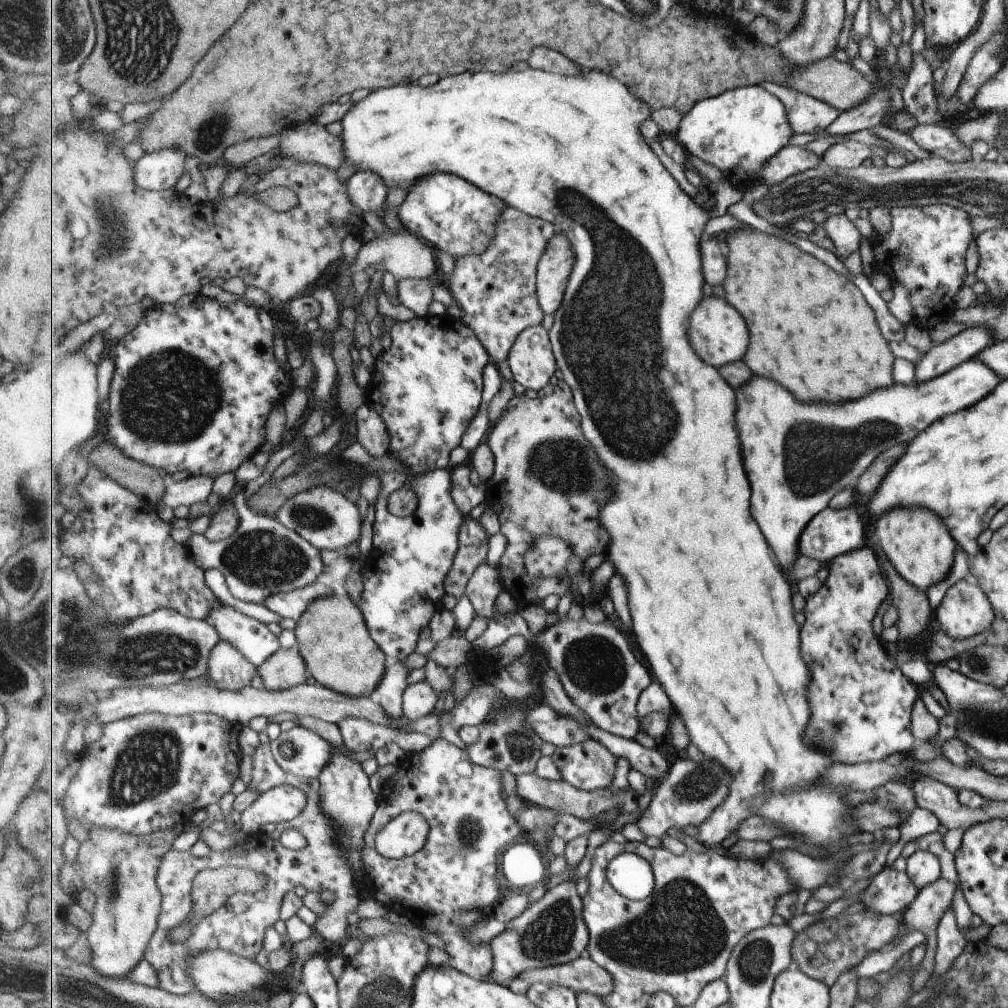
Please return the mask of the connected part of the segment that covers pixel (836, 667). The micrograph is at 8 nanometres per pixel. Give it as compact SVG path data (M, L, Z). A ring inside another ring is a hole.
M863 545L835 556L826 566L828 577L819 590L807 599L807 622L801 626L801 652L805 652L805 660L813 664L813 688L809 688L813 724L809 724L809 744L825 748L825 752L833 756L833 762L848 765L883 761L893 752L907 753L917 744L910 731L910 714L919 689L915 680L903 676L896 662L885 654L881 635L871 631L871 620L876 615L877 607L888 596L873 551Z

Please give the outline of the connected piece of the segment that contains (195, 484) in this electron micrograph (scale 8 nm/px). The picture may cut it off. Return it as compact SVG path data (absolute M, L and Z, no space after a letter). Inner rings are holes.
M188 476L179 482L168 482L165 496L161 503L171 509L177 506L189 506L196 501L203 501L214 492L214 478L212 476Z

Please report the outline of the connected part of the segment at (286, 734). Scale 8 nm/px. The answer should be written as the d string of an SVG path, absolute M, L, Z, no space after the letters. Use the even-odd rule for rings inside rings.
M301 726L281 730L268 746L281 769L302 779L319 779L335 755L331 743Z

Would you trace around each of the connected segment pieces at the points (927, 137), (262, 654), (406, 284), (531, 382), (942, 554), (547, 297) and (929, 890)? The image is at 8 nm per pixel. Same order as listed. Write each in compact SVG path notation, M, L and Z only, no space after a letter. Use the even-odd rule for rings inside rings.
M916 123L908 134L919 148L931 155L955 162L971 159L969 149L955 138L947 126Z
M233 606L213 607L205 620L211 623L222 639L234 644L256 667L260 667L279 649L279 638L259 622Z
M429 279L396 281L399 302L414 310L417 317L429 316L429 308L433 304L433 282Z
M541 325L526 328L508 354L513 378L525 388L541 390L557 372L556 356L549 336L549 331Z
M893 508L893 512L885 512L876 520L873 544L879 554L893 565L895 572L912 587L925 593L929 585L948 575L957 544L941 524L939 516L933 516L927 508Z
M557 234L546 248L538 268L537 294L546 314L555 314L563 302L573 266L575 252L569 238Z
M939 877L935 882L932 882L929 886L922 888L913 900L906 906L905 910L898 916L899 928L896 935L892 938L890 945L897 944L905 934L911 934L911 932L922 932L925 935L925 954L920 964L915 969L910 978L911 992L919 991L925 984L926 980L933 973L934 958L936 952L935 940L937 937L936 930L939 919L945 912L945 909L951 905L952 894L954 893L954 884L947 882L943 877Z

